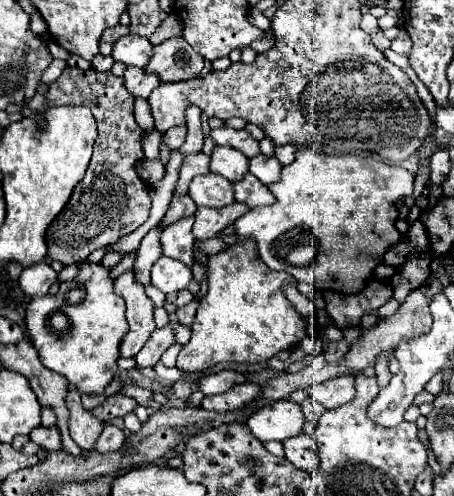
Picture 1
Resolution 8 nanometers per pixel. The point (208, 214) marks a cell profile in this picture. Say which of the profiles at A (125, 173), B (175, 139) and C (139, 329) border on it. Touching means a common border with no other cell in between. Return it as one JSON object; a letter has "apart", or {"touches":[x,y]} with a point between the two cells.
{"A":"apart","B":"apart","C":"apart"}

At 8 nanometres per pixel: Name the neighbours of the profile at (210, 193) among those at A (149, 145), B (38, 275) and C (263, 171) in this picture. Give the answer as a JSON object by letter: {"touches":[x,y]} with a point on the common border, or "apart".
{"A":"apart","B":"apart","C":"apart"}

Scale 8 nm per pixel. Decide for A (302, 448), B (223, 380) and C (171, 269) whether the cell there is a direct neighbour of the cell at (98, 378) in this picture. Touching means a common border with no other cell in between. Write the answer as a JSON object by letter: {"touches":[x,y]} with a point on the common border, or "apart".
{"A":"apart","B":"apart","C":"apart"}

